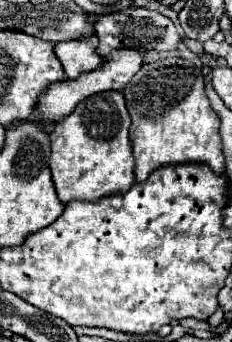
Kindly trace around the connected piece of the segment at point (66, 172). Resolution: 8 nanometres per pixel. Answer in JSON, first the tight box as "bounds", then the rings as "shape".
{"bounds":[48,90,134,204],"shape":[[[114,90],[100,92],[82,100],[68,118],[56,124],[56,128],[50,134],[52,154],[48,160],[48,168],[52,172],[52,182],[62,204],[68,204],[70,200],[98,200],[108,194],[120,194],[134,184],[134,156],[128,138],[128,128],[130,128],[130,114],[126,110],[126,100],[122,92]]]}

